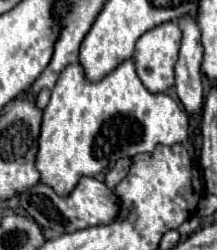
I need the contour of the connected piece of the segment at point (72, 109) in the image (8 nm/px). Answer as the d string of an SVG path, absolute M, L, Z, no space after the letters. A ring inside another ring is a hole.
M134 59L120 63L100 81L90 81L84 75L80 63L68 65L62 71L58 83L52 89L52 99L44 109L40 149L36 155L36 169L40 171L40 183L50 185L58 195L68 195L80 177L94 177L108 169L120 157L134 157L138 153L150 153L156 145L174 145L188 139L188 115L166 93L150 93L136 75Z

